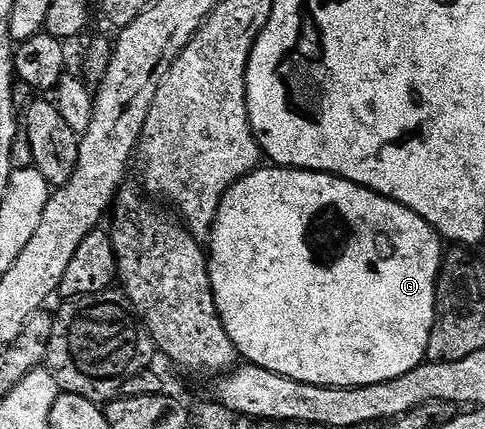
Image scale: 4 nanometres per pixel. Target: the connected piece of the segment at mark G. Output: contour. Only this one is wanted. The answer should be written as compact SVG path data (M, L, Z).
M262 165L227 189L215 213L213 232L207 240L207 258L215 309L219 309L223 329L227 329L227 337L231 337L238 356L244 362L320 387L379 385L383 381L403 377L403 373L411 373L411 369L426 362L427 345L437 321L437 278L441 272L443 240L434 227L419 217L419 213L411 213L411 209L399 205L394 199L338 175L328 175L326 171L297 171L294 167Z

